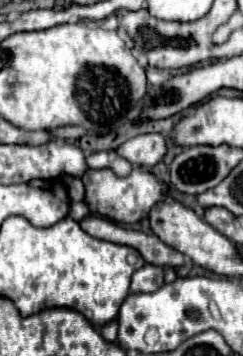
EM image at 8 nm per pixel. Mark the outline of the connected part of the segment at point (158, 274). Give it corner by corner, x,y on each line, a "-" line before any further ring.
144,264
132,276
130,292
154,292
164,284
164,270
152,264

